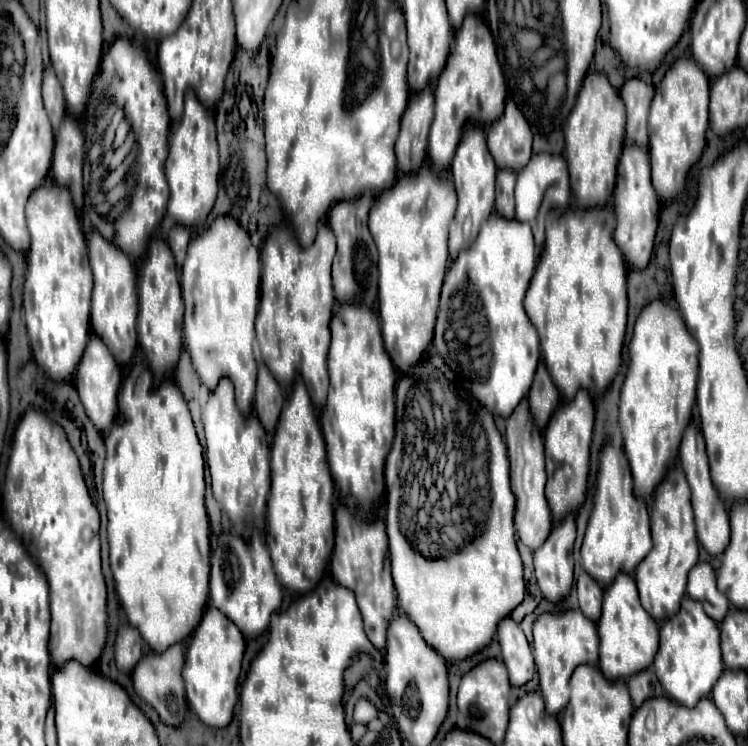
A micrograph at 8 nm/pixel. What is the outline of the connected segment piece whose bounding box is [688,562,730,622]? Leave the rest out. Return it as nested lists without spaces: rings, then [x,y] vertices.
[[[708,562],[696,564],[688,574],[688,596],[704,606],[704,612],[712,616],[712,620],[722,622],[728,614],[728,598],[718,592],[716,588],[716,576]]]

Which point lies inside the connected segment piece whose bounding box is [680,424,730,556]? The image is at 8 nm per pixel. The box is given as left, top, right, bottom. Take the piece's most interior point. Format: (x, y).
(710, 515)

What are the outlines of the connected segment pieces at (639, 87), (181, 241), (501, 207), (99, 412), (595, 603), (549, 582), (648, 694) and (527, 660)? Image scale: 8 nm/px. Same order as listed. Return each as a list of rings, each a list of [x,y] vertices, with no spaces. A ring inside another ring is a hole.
[[[626,80],[620,88],[620,98],[626,106],[626,142],[640,148],[648,146],[648,110],[654,88],[642,80]]]
[[[174,226],[172,232],[170,232],[170,236],[168,236],[168,244],[172,248],[172,254],[174,254],[174,260],[176,260],[178,270],[180,270],[180,264],[184,262],[184,256],[186,256],[186,250],[188,250],[188,242],[190,242],[188,228]]]
[[[500,170],[496,178],[496,214],[512,220],[514,218],[514,184],[516,174],[512,170]]]
[[[92,334],[88,340],[88,346],[84,350],[84,356],[78,364],[78,370],[76,370],[74,388],[78,390],[86,416],[92,420],[92,424],[96,426],[98,432],[106,432],[112,426],[112,420],[116,420],[120,384],[122,384],[122,372],[120,372],[116,360],[112,360],[112,354],[108,352],[106,344],[98,336]]]
[[[582,572],[578,578],[578,584],[576,584],[576,592],[578,592],[578,602],[580,602],[582,614],[588,616],[588,620],[596,622],[600,618],[600,604],[602,604],[602,596],[604,596],[602,586],[596,584],[586,572]]]
[[[568,516],[568,520],[554,522],[550,536],[534,554],[538,586],[542,590],[542,596],[552,604],[562,602],[570,594],[574,580],[574,562],[570,558],[574,540],[576,522],[574,516]]]
[[[644,670],[640,674],[634,674],[626,680],[628,684],[628,690],[630,690],[630,696],[632,696],[632,702],[636,708],[640,708],[640,704],[644,700],[650,700],[652,696],[664,696],[664,690],[656,678],[654,672],[650,670]]]
[[[504,618],[498,624],[498,642],[502,646],[502,662],[508,668],[510,684],[516,688],[528,684],[534,678],[536,666],[530,644],[512,618]]]

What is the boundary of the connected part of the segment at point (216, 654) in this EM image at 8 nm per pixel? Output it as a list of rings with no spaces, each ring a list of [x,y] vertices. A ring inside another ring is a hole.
[[[208,608],[202,622],[194,630],[186,646],[186,666],[182,672],[186,684],[186,698],[196,716],[210,728],[226,728],[234,716],[240,698],[238,680],[242,672],[246,642],[242,632],[218,608]]]

